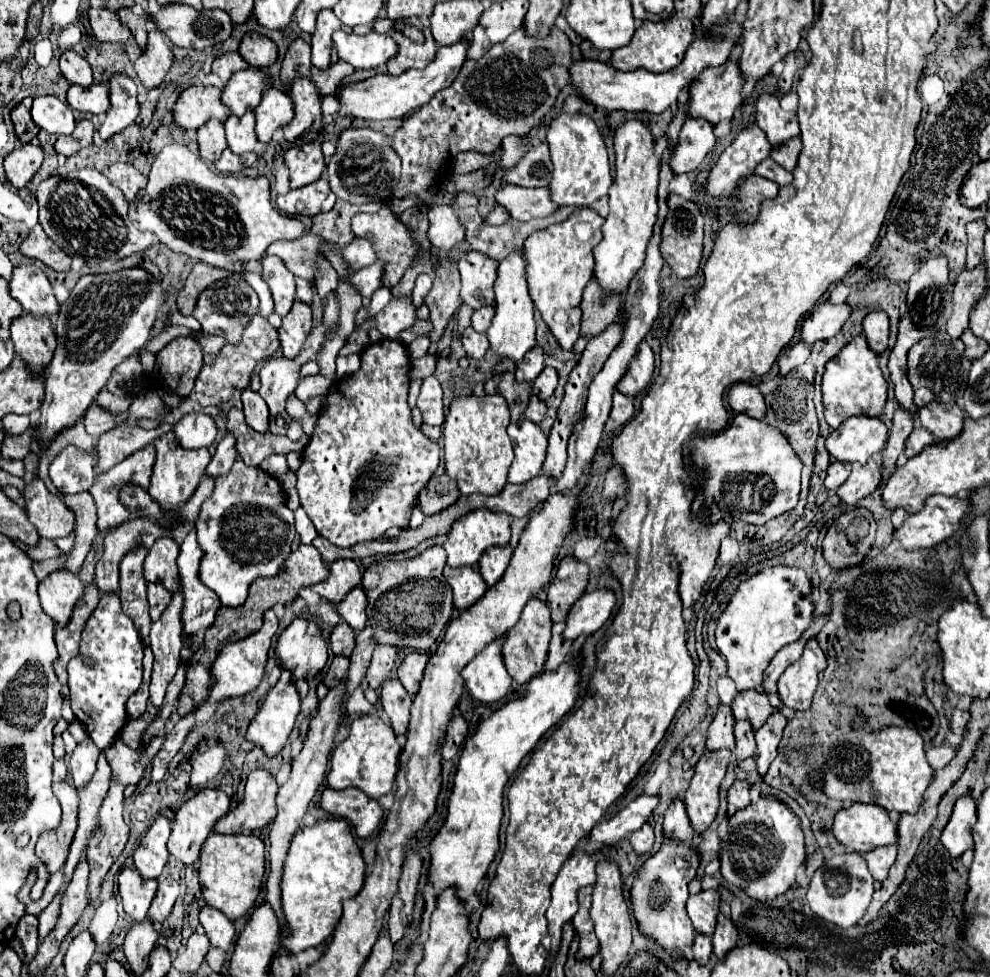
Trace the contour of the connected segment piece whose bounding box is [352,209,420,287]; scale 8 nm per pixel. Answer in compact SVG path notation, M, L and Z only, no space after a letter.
M380 209L378 213L358 213L352 219L352 231L356 237L368 239L374 247L380 259L386 261L386 273L384 273L384 287L394 287L400 283L402 275L406 273L408 267L414 265L420 253L420 243L414 239L412 229L404 225L396 215L392 215L390 209Z

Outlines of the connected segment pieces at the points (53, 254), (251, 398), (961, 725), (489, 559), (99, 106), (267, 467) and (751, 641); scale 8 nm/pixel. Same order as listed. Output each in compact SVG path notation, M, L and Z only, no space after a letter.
M36 225L30 235L22 241L20 245L20 253L32 259L38 259L42 263L46 263L48 267L52 267L54 271L68 271L70 269L70 255L64 253L46 233L40 225Z
M246 389L242 393L242 403L244 403L244 415L246 415L246 423L258 431L258 433L266 433L268 425L270 425L270 413L268 413L268 405L264 403L264 399Z
M954 711L954 715L952 715L952 733L956 733L956 735L962 735L964 733L964 729L966 729L966 725L968 725L968 721L970 721L970 713L968 711Z
M490 547L484 553L484 559L480 559L480 575L488 587L494 587L494 583L502 579L510 563L510 557L512 557L510 547Z
M72 85L68 89L68 105L72 109L78 109L80 113L106 113L110 103L108 103L108 87L106 85L90 85L90 87L80 87Z
M270 455L268 459L264 459L264 463L260 465L260 469L266 471L268 475L276 477L276 479L280 479L286 473L290 473L290 467L288 467L284 455Z
M782 565L766 567L740 583L716 627L716 647L726 657L728 677L732 677L738 691L760 691L764 669L782 647L800 639L810 627L812 609L810 579L804 569Z

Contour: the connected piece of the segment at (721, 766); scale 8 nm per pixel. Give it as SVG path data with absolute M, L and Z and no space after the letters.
M706 751L696 765L696 775L684 795L690 825L696 833L704 833L718 813L720 781L726 775L730 751Z

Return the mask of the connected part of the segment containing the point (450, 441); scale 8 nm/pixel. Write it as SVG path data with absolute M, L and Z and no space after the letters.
M502 395L462 397L450 405L446 421L444 421L444 465L446 465L446 475L456 481L462 495L466 495L466 497L472 493L498 495L504 489L508 469L514 461L514 449L512 449L510 437L506 433L508 423L510 423L510 411L508 411L506 399Z

